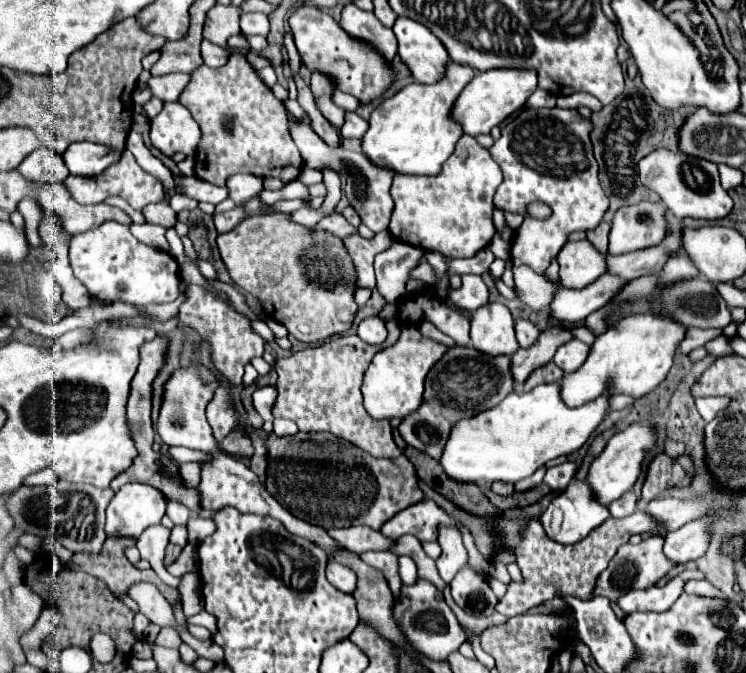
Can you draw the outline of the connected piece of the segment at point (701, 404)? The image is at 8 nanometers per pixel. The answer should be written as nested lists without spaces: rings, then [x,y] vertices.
[[[707,396],[707,398],[697,398],[695,404],[703,420],[711,422],[719,414],[719,410],[725,410],[729,406],[729,398],[727,396]]]

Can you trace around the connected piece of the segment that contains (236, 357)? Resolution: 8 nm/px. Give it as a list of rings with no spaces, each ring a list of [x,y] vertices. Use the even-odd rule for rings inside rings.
[[[189,284],[187,286],[187,296],[185,302],[179,308],[179,320],[185,326],[195,328],[211,346],[213,350],[213,368],[231,384],[231,386],[239,386],[241,378],[243,378],[243,368],[245,364],[249,364],[249,360],[253,356],[261,356],[263,354],[263,344],[265,340],[253,330],[251,320],[233,310],[225,300],[221,300],[215,292],[197,286],[197,284]]]

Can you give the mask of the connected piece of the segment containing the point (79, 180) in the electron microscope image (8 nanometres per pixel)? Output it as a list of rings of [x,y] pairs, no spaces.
[[[125,150],[125,152],[123,152],[123,158],[119,158],[119,162],[115,162],[115,166],[107,168],[103,174],[97,174],[97,176],[93,176],[93,178],[69,176],[69,178],[63,180],[63,184],[67,186],[67,190],[71,190],[73,200],[79,202],[79,204],[99,204],[99,202],[103,202],[107,196],[121,196],[121,198],[125,198],[135,210],[141,210],[143,206],[147,206],[147,204],[151,204],[151,202],[161,202],[161,200],[163,200],[161,182],[159,182],[157,178],[153,178],[151,174],[147,174],[145,170],[141,170],[129,150]]]

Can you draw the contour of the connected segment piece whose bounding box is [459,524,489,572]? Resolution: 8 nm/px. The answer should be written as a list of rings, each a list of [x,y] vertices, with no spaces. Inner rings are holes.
[[[459,524],[459,530],[463,532],[463,544],[465,544],[465,548],[467,548],[467,552],[469,552],[469,562],[471,562],[471,568],[475,568],[477,572],[487,572],[489,570],[489,564],[483,560],[483,556],[479,554],[479,550],[475,548],[475,544],[473,544],[473,538],[471,538],[471,534]]]

